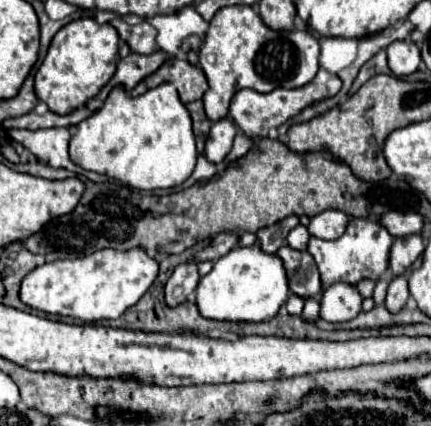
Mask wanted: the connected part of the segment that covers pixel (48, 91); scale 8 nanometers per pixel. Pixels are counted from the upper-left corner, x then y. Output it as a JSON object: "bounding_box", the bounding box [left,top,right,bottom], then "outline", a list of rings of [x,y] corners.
{"bounding_box":[36,18,118,114],"outline":[[[78,18],[66,24],[52,38],[48,54],[36,72],[36,96],[56,114],[70,114],[86,100],[94,98],[112,78],[118,60],[118,32],[110,24],[98,24],[94,18]]]}

